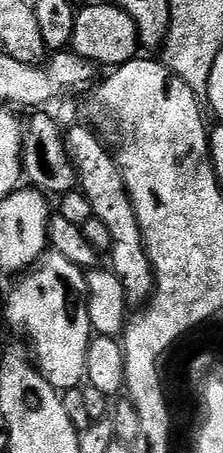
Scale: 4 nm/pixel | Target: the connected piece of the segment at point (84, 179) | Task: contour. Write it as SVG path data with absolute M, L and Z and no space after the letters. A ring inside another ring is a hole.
M87 124L85 125L76 125L72 130L69 128L66 133L68 154L76 172L76 183L79 192L83 193L86 199L90 199L92 216L99 219L102 227L106 227L110 235L112 240L110 269L119 277L126 291L129 306L143 307L152 300L152 293L156 289L156 273L152 270L138 227L138 217L134 215L132 200L128 195L124 176L116 166L116 158L110 152L109 146Z

